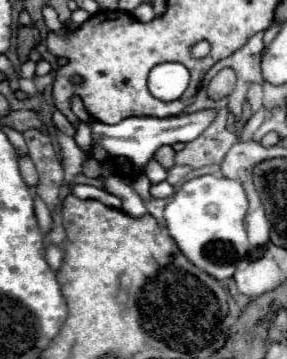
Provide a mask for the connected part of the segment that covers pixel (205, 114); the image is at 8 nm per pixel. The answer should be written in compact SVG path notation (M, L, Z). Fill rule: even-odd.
M202 110L196 114L182 114L182 116L170 116L170 118L152 118L152 116L132 116L118 124L102 124L92 122L92 142L100 144L112 158L128 158L134 164L134 190L151 198L150 180L144 172L148 160L154 156L154 152L164 144L176 144L176 142L190 142L196 140L208 124L214 120L214 110Z

